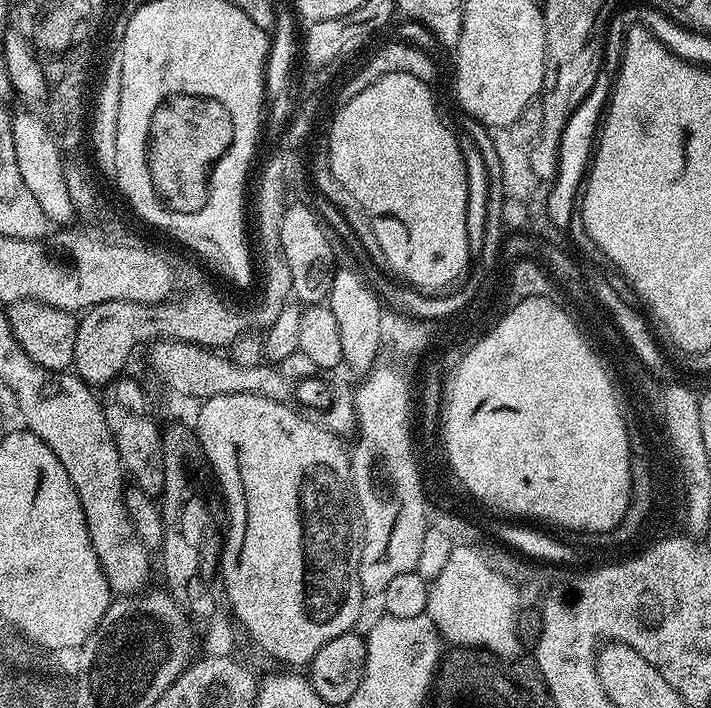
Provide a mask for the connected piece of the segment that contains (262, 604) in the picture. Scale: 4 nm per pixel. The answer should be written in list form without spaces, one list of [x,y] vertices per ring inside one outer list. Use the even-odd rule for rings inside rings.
[[[228,393],[210,397],[199,405],[200,413],[196,416],[194,431],[200,440],[208,467],[214,473],[215,483],[222,493],[226,505],[226,535],[220,554],[219,579],[224,580],[224,592],[228,595],[227,607],[234,617],[235,623],[248,631],[248,636],[268,656],[281,660],[281,665],[311,665],[314,654],[330,642],[330,638],[338,638],[338,634],[351,632],[357,627],[356,619],[364,608],[366,593],[358,578],[360,565],[360,541],[364,538],[364,525],[360,522],[360,507],[356,504],[356,490],[352,486],[352,465],[346,448],[340,445],[341,437],[314,422],[306,422],[295,413],[294,407],[287,403],[272,401],[267,396],[256,396],[254,393]]]

